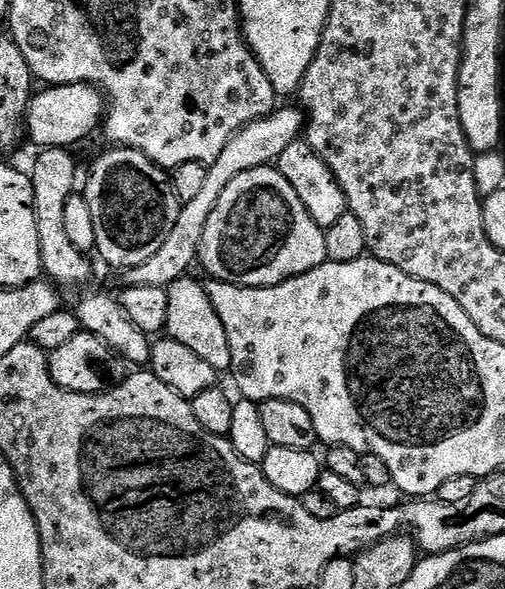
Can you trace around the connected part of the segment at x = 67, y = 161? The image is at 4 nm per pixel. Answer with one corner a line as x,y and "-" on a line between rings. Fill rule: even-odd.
45,147
39,154
36,164
30,167
30,174
34,185
34,213
38,217
43,274
61,288
72,287
75,283
86,282
92,275
89,256
70,245
70,237
66,237
66,225
62,225
66,201
74,193
75,187
72,186
76,183
76,159
71,150
62,147

